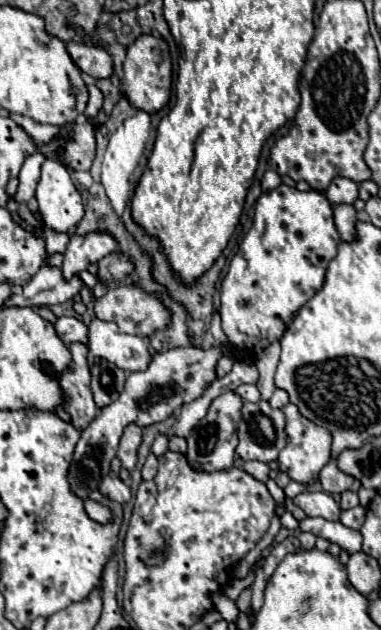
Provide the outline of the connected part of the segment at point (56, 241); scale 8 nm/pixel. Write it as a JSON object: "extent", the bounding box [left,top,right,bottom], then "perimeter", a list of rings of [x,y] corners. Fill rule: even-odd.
{"extent":[43,227,69,255],"perimeter":[[[47,227],[43,229],[43,237],[45,237],[45,243],[47,243],[47,253],[49,255],[65,251],[65,247],[69,243],[69,233],[59,233],[59,231],[47,229]]]}

